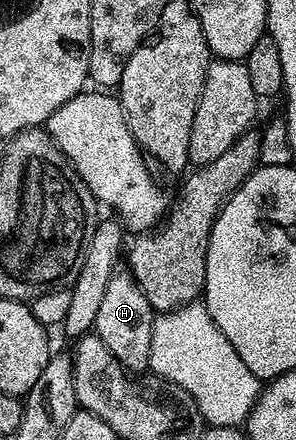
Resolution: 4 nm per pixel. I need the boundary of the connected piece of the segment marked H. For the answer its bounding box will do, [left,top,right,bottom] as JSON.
[93,272,156,372]

